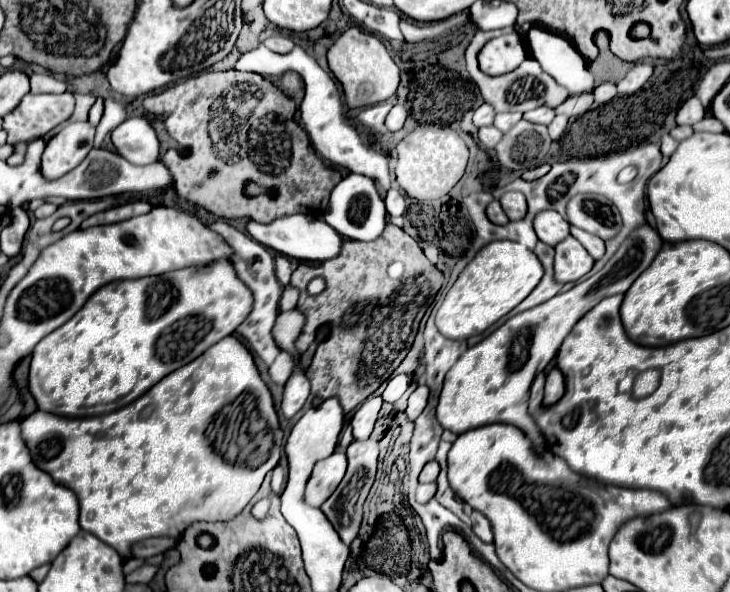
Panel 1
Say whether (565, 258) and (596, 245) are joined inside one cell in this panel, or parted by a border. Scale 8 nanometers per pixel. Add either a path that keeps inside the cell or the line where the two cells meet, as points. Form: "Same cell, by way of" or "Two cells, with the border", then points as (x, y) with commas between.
Two cells, with the border (571, 234), (583, 245), (583, 248), (586, 249), (586, 251), (595, 260)

